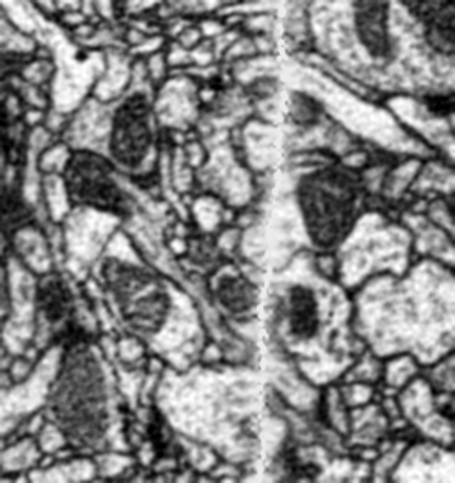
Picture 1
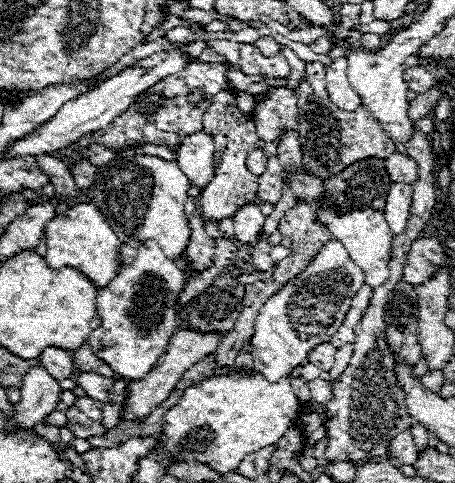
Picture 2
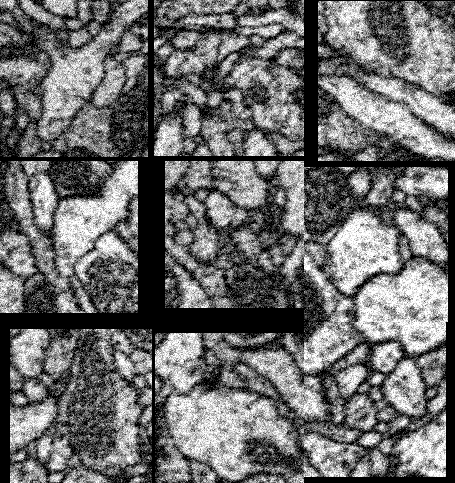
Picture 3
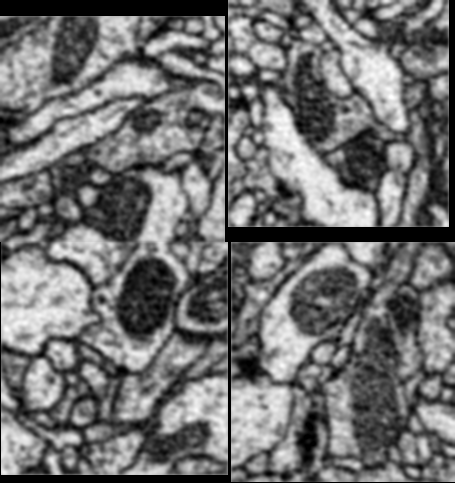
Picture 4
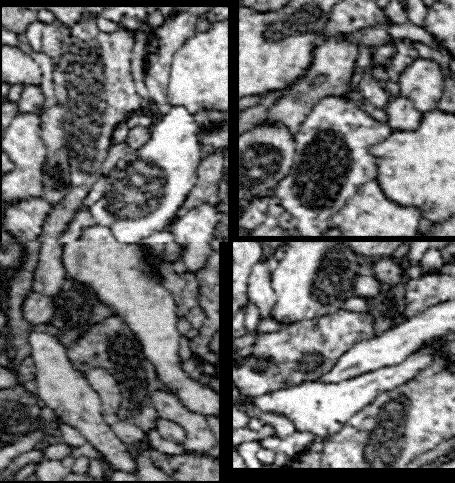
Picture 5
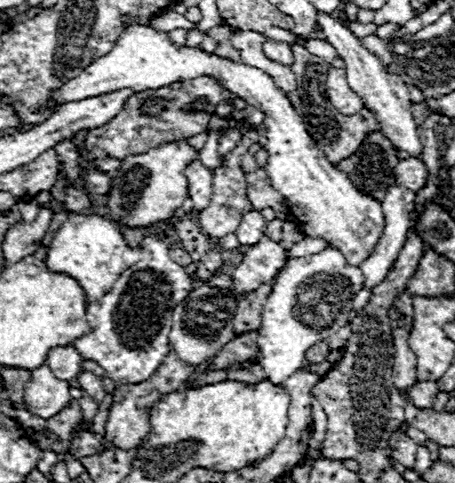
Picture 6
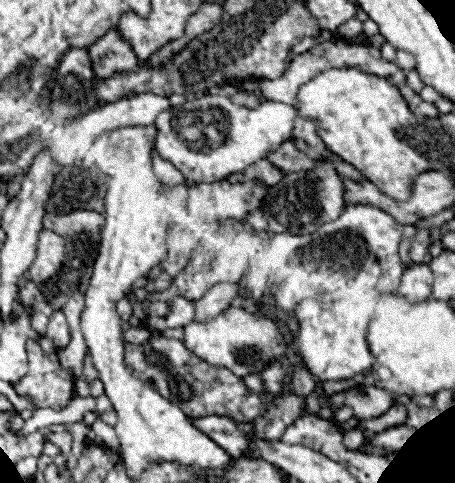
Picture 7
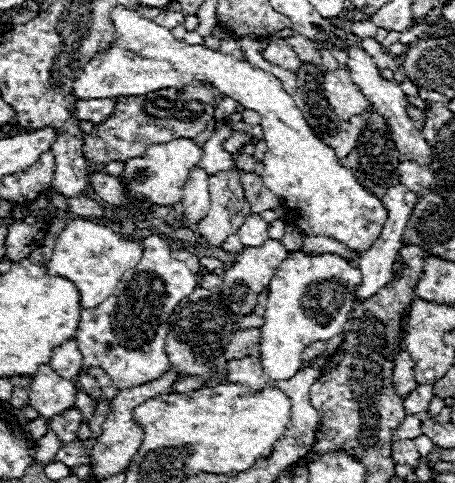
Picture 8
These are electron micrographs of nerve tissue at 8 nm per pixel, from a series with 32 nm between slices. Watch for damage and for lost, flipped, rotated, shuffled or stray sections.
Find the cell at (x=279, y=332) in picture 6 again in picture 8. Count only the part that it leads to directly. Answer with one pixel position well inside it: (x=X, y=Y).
(x=311, y=296)

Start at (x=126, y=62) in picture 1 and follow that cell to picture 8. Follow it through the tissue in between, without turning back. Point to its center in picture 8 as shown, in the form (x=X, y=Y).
(x=342, y=94)

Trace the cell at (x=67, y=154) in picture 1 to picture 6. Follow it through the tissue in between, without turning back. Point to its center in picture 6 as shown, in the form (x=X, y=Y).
(x=411, y=173)

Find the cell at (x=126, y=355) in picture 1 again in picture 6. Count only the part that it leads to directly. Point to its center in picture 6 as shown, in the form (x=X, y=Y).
(x=320, y=351)

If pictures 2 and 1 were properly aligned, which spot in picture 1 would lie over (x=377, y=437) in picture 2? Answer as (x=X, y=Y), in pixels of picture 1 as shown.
(x=77, y=429)

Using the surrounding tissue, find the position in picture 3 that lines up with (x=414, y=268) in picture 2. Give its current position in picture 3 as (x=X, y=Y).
(x=26, y=258)

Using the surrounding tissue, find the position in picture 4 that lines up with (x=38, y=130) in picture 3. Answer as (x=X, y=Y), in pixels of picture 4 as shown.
(x=405, y=119)

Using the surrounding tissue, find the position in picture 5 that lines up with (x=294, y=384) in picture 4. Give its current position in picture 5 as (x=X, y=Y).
(x=165, y=105)

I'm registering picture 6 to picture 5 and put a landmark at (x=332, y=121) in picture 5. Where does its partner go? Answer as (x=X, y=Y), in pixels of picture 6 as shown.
(x=133, y=356)

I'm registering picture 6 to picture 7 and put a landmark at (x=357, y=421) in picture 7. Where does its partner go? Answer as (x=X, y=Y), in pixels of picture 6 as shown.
(x=15, y=219)

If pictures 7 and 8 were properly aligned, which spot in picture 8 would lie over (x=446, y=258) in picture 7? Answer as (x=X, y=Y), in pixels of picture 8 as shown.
(x=65, y=399)

